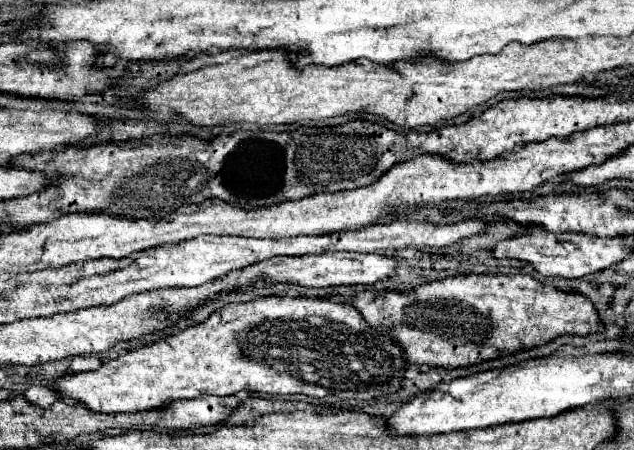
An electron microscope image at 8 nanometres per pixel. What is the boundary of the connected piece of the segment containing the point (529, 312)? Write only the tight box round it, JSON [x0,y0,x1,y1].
[348,275,602,367]

